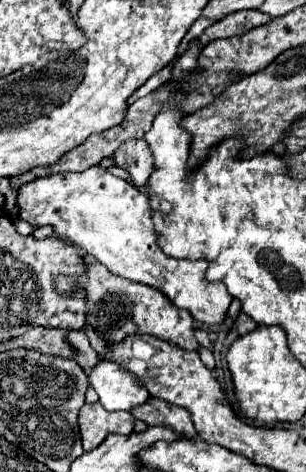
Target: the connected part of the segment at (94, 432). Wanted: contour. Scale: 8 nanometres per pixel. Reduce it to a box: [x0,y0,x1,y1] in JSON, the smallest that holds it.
[79,403,133,451]

